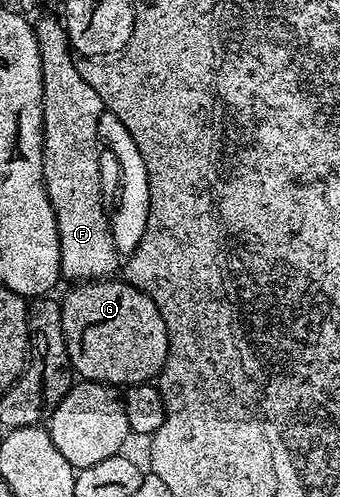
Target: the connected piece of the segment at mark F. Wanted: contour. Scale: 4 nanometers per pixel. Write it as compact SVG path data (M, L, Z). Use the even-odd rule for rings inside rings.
M42 17L36 21L34 25L34 34L38 40L40 47L40 71L42 72L42 166L44 167L44 183L46 184L46 194L52 203L52 211L56 215L56 227L60 235L60 267L62 268L62 277L70 280L70 283L81 283L83 281L101 281L110 279L115 276L114 273L120 269L120 254L114 249L113 235L110 230L110 216L108 205L102 201L101 185L100 185L100 144L98 142L97 124L100 115L104 110L100 95L96 95L96 91L92 91L92 87L88 87L88 83L84 83L84 75L80 75L78 70L78 61L76 54L70 47L70 36L66 34L65 24L61 20L58 21L54 17Z

